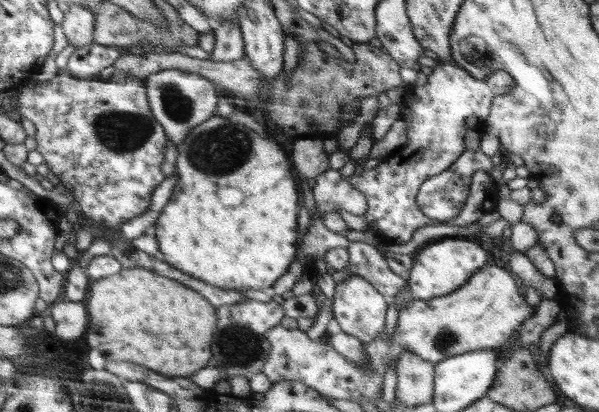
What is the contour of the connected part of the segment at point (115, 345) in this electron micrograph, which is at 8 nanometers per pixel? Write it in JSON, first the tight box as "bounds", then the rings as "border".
{"bounds":[85,269,217,377],"border":[[[124,269],[121,273],[94,282],[90,296],[85,304],[89,308],[91,324],[87,337],[90,349],[103,352],[109,360],[115,362],[137,362],[155,372],[169,377],[193,377],[201,368],[205,368],[211,358],[211,334],[215,334],[217,320],[215,307],[201,293],[180,281],[163,276],[151,269]]]}

